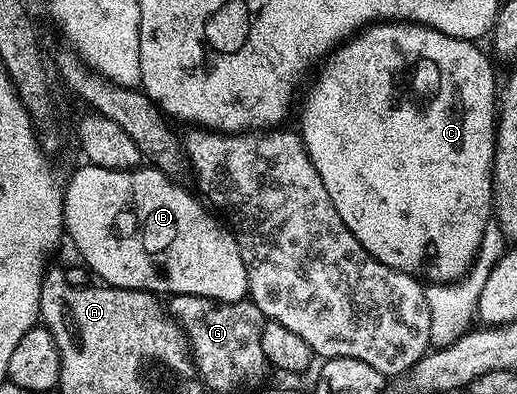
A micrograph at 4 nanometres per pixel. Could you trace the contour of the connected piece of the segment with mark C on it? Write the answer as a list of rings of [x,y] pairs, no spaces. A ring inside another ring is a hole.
[[[374,22],[361,29],[360,32],[349,37],[348,40],[337,45],[328,56],[324,57],[321,69],[317,72],[317,77],[313,80],[313,85],[309,88],[309,93],[305,96],[305,101],[301,104],[301,128],[299,127],[299,135],[301,141],[305,143],[307,154],[311,158],[311,162],[315,166],[315,170],[319,170],[319,178],[323,178],[323,186],[327,186],[327,194],[331,194],[331,202],[335,202],[335,210],[339,210],[339,218],[343,218],[343,222],[347,222],[347,230],[351,234],[355,234],[355,238],[359,238],[361,245],[371,253],[379,262],[383,262],[383,266],[393,268],[397,272],[406,272],[408,276],[416,276],[422,282],[432,282],[434,284],[447,284],[451,280],[458,280],[459,277],[466,272],[473,264],[473,259],[477,256],[479,246],[483,242],[483,230],[487,230],[487,222],[494,219],[494,188],[493,188],[493,162],[494,153],[497,150],[497,121],[499,119],[499,84],[497,88],[497,80],[493,77],[494,61],[478,46],[474,41],[464,40],[463,38],[451,38],[447,34],[443,34],[439,30],[429,28],[425,24],[411,24],[408,22]]]

